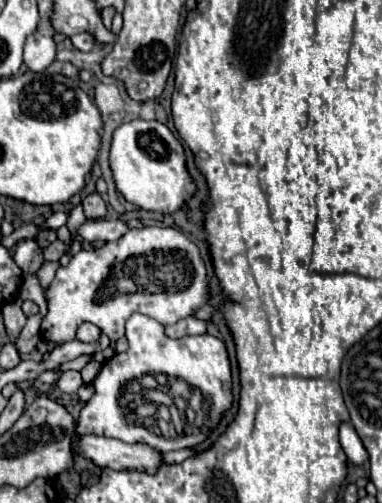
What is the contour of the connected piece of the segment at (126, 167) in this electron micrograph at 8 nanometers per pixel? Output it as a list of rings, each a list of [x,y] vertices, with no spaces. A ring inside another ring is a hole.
[[[131,120],[121,124],[113,132],[109,166],[117,192],[131,204],[159,212],[171,214],[181,208],[181,204],[195,192],[195,184],[185,168],[185,150],[173,132],[157,120]]]

